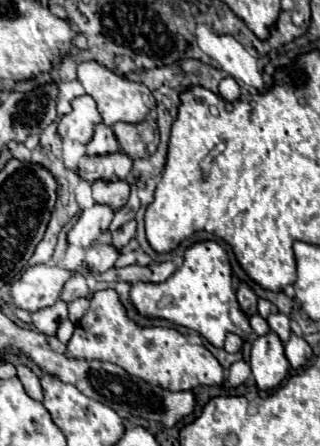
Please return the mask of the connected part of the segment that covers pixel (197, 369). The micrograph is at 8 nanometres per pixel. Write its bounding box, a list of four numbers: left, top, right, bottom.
[67,289,225,391]

